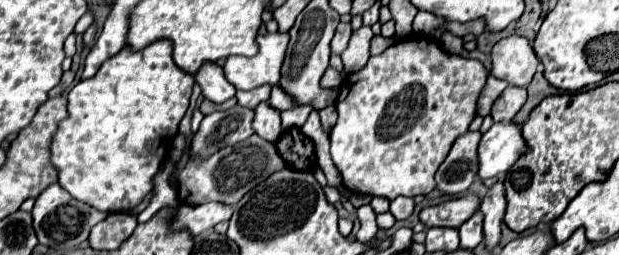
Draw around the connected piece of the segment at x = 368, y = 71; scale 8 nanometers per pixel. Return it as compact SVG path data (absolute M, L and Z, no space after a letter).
M423 37L399 41L381 55L371 57L361 71L345 77L335 101L339 119L331 129L331 159L343 177L343 185L353 193L385 197L389 201L399 195L415 197L431 193L439 163L447 157L453 141L467 133L475 117L477 97L485 81L487 71L483 63L449 55L437 43Z

